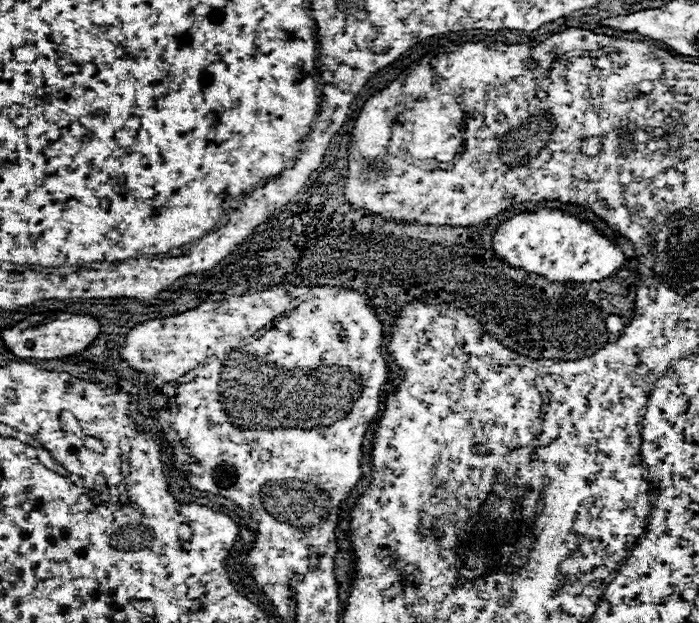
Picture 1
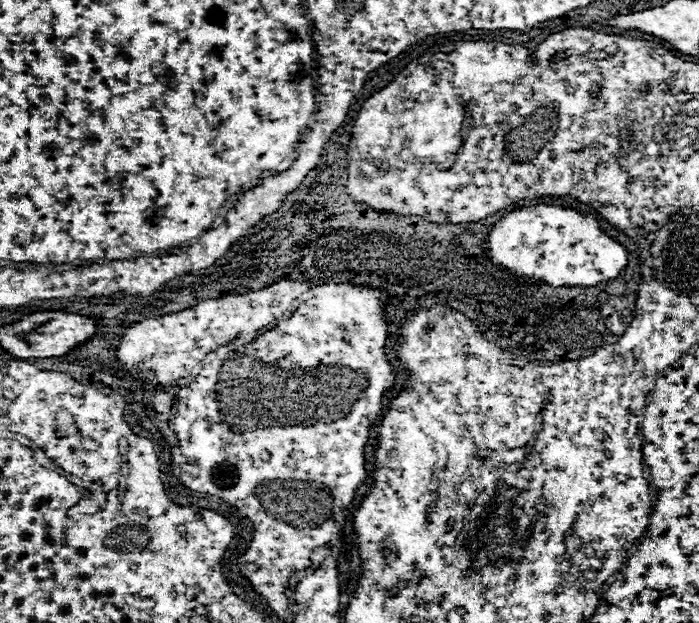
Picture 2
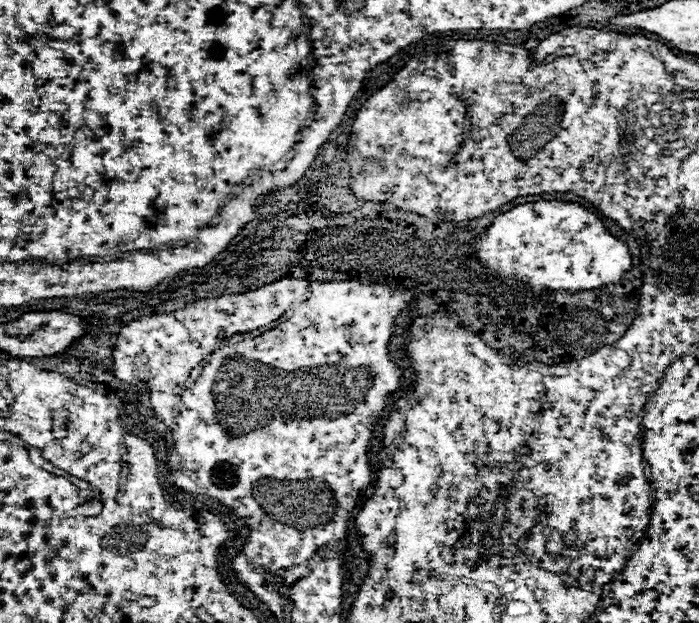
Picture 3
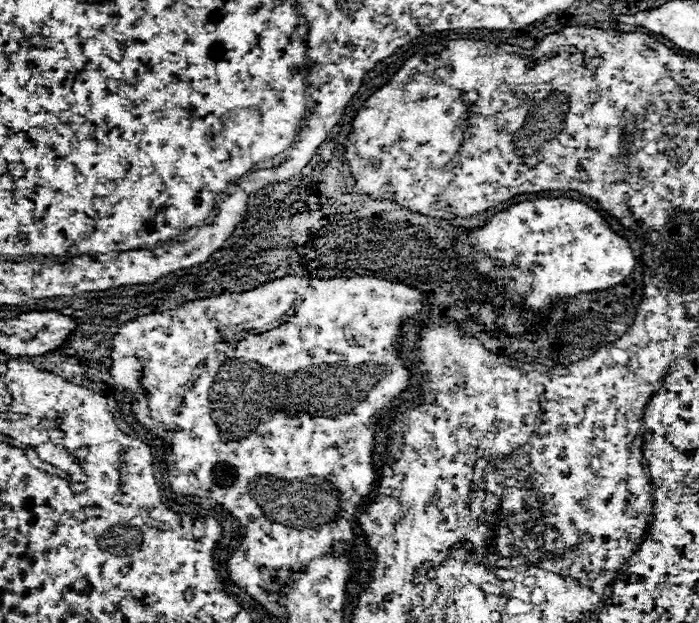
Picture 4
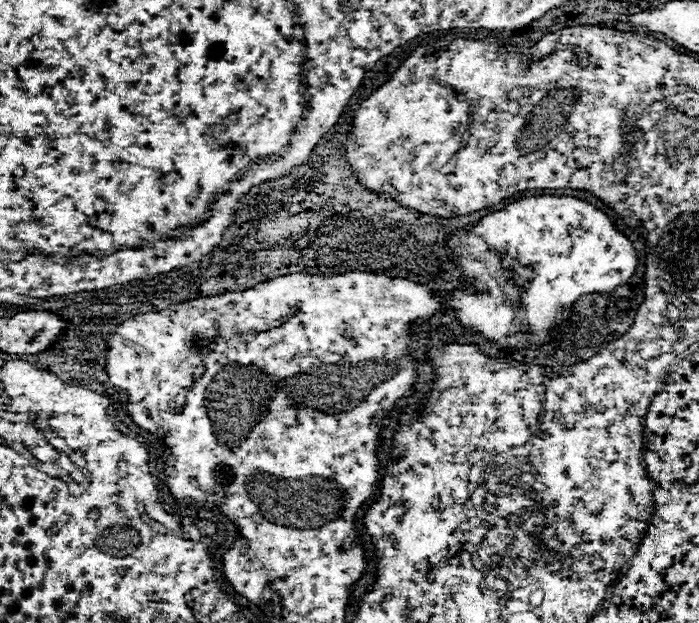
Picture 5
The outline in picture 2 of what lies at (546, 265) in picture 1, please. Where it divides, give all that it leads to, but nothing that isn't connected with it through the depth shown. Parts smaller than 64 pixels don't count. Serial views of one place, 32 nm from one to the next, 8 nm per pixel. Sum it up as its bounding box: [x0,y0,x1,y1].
[486,204,628,286]

